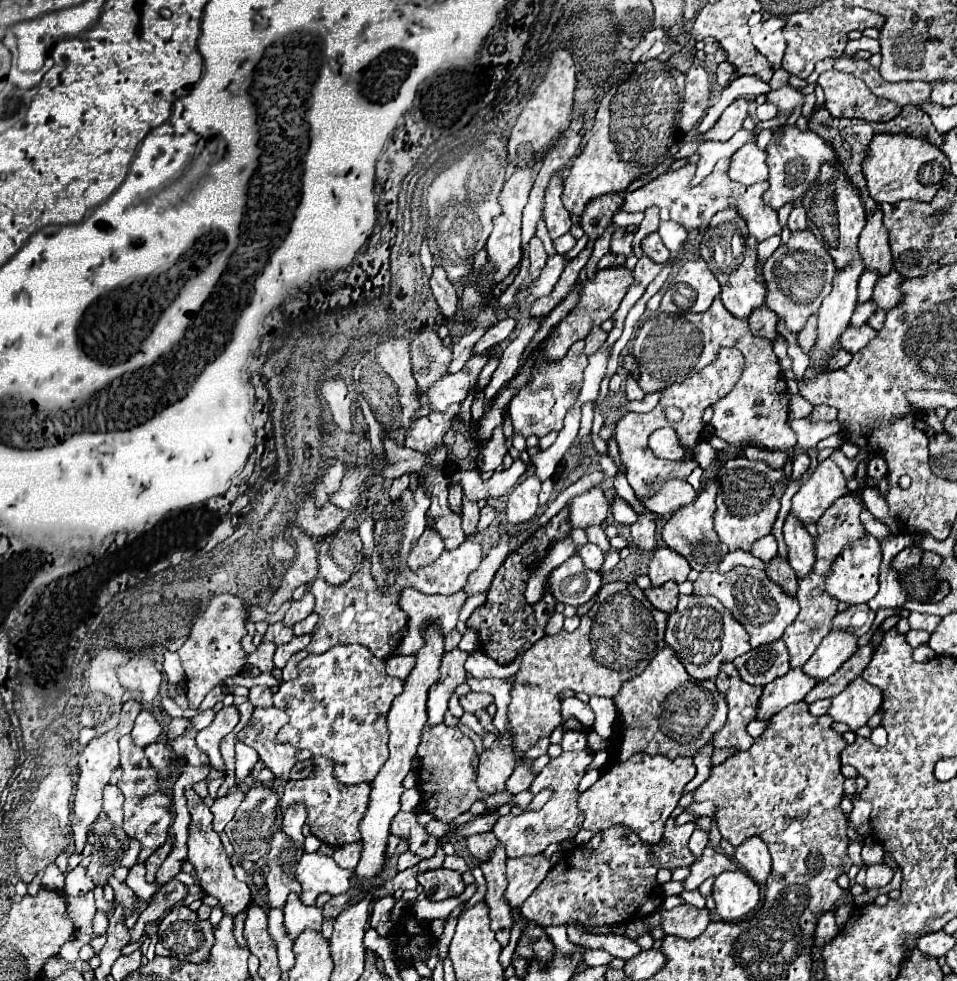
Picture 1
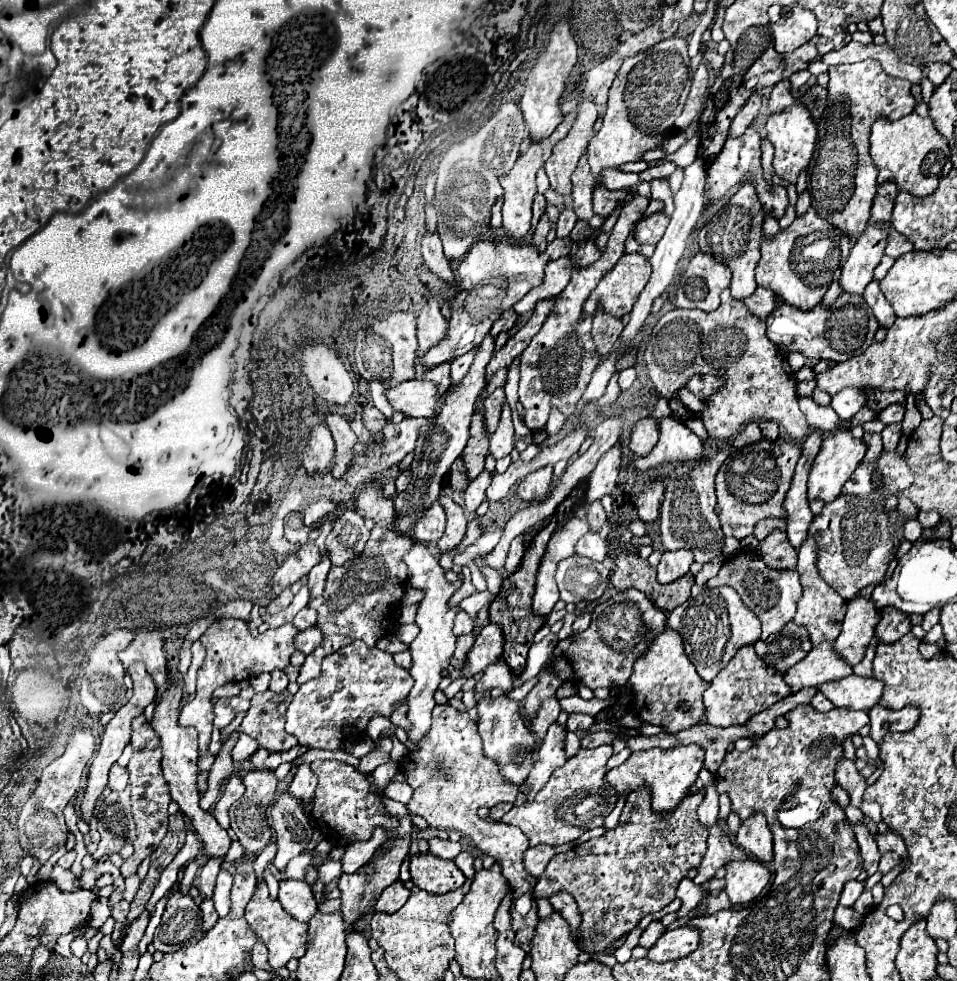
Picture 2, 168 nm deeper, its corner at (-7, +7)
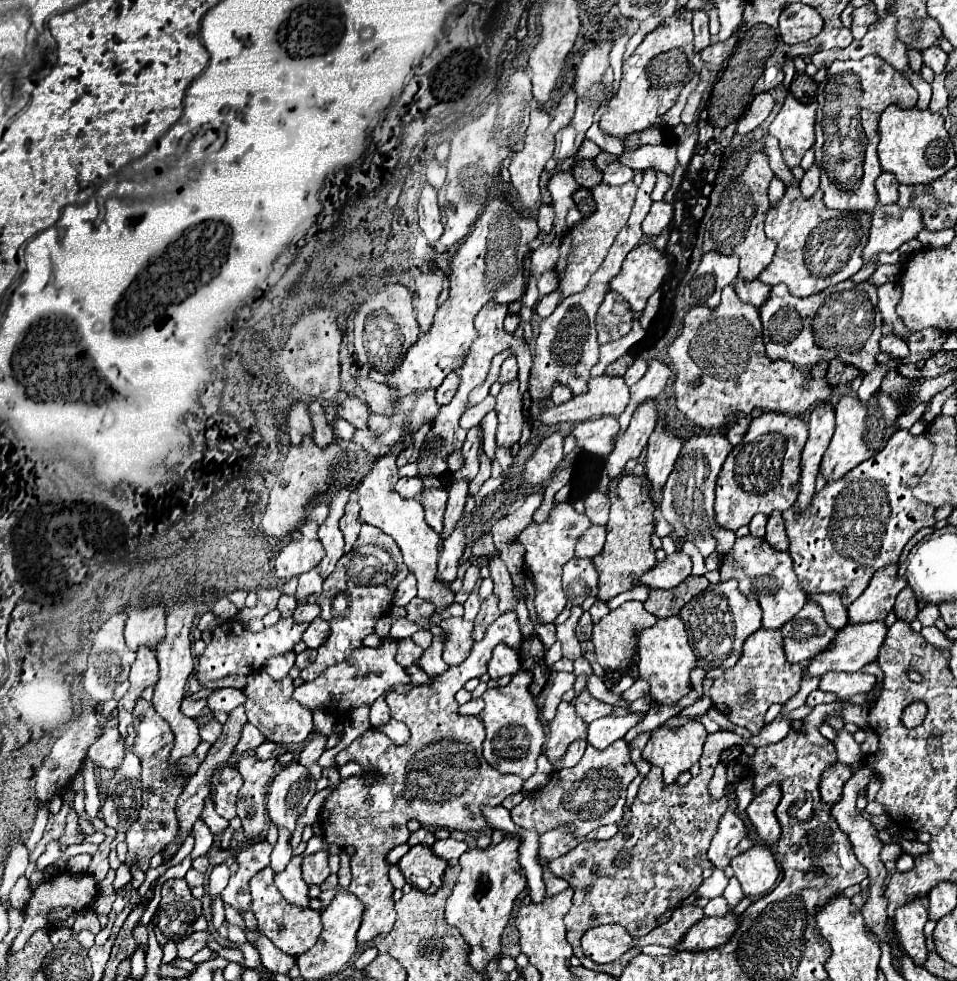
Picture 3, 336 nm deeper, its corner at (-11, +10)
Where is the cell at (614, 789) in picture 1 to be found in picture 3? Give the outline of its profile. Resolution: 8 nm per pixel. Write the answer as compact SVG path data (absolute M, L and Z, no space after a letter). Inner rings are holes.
M697 721L685 723L677 729L659 727L651 733L643 759L661 767L665 785L671 785L683 771L689 771L701 759L705 739L707 731Z

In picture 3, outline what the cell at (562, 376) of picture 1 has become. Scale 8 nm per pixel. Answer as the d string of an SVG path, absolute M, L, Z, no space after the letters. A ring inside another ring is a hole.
M647 169L643 175L643 183L639 185L635 205L631 211L631 217L627 225L619 231L615 237L613 247L609 249L609 255L605 257L603 265L593 273L591 281L587 287L579 293L573 293L571 297L565 297L557 305L557 309L541 321L539 325L539 335L535 339L535 355L533 355L533 367L529 375L529 395L533 403L545 403L551 397L551 391L555 385L565 385L573 391L573 395L583 395L587 393L587 383L589 383L589 371L599 359L599 343L597 343L597 331L595 331L595 313L609 291L609 281L621 271L621 263L625 255L637 247L637 243L643 239L641 233L641 221L649 213L653 201L651 201L651 191L655 187L655 171Z

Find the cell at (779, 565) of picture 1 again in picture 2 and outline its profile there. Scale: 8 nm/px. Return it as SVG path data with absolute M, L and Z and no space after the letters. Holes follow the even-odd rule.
M773 530L759 544L759 554L769 568L793 570L797 566L797 550L789 544L785 530Z

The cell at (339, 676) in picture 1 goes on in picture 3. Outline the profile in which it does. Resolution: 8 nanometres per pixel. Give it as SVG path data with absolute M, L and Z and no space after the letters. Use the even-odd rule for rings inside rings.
M391 639L375 649L373 647L353 649L353 653L345 661L327 667L317 679L295 687L293 697L309 711L321 709L323 713L329 715L347 715L359 705L373 705L377 697L387 695L397 683L403 685L411 683L409 673L395 661L395 651L397 651L397 643Z

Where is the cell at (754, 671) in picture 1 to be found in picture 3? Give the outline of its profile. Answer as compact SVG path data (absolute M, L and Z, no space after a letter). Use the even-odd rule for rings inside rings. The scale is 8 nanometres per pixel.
M807 601L807 605L781 629L783 649L789 663L803 663L817 655L835 637L835 631L825 625L821 609Z

